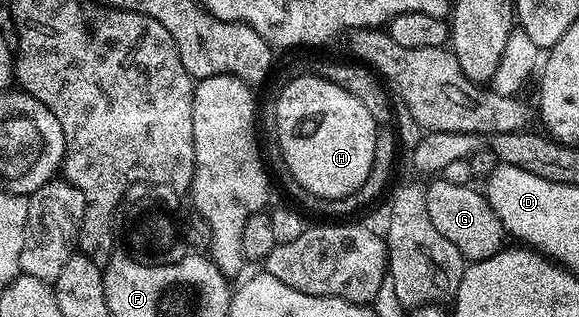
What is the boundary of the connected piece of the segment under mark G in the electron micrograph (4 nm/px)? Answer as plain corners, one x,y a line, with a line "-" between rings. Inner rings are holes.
435,178
431,184
425,185
428,215
436,229
460,250
462,257
467,261
492,258
497,252
503,251
502,239
508,236
503,227
501,218
492,210
481,191
474,186
465,184
456,186
444,179

